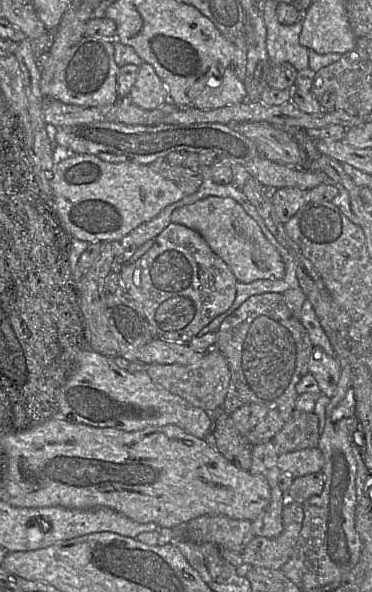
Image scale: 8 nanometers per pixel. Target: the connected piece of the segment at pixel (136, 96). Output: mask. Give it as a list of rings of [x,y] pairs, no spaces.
[[[143,62],[139,66],[136,82],[133,85],[129,100],[143,109],[156,109],[167,101],[171,101],[168,89],[154,68]]]

